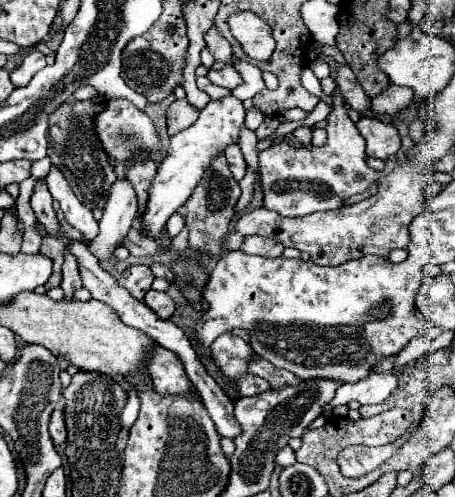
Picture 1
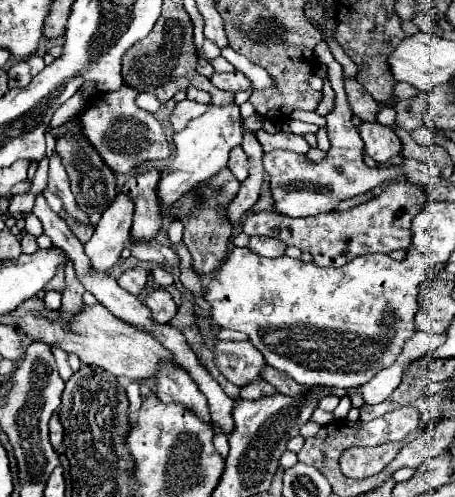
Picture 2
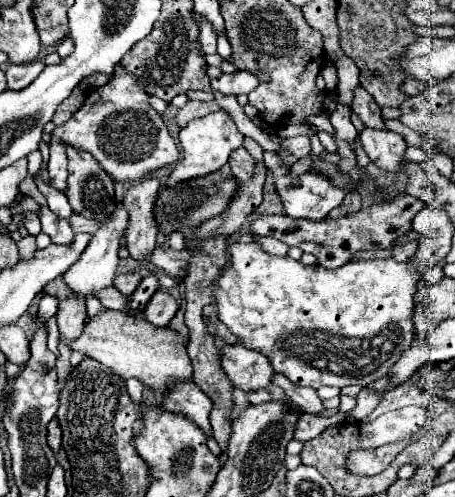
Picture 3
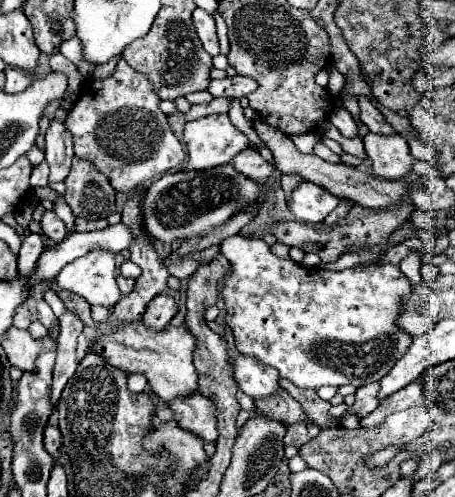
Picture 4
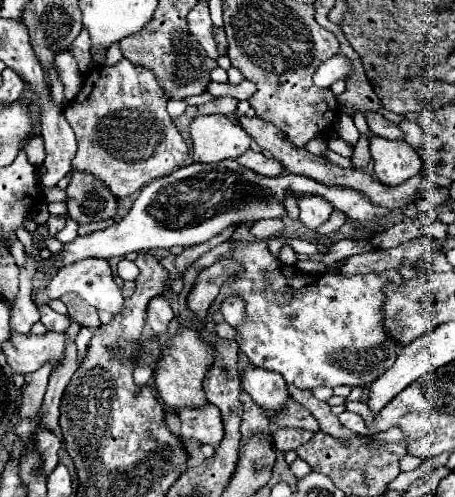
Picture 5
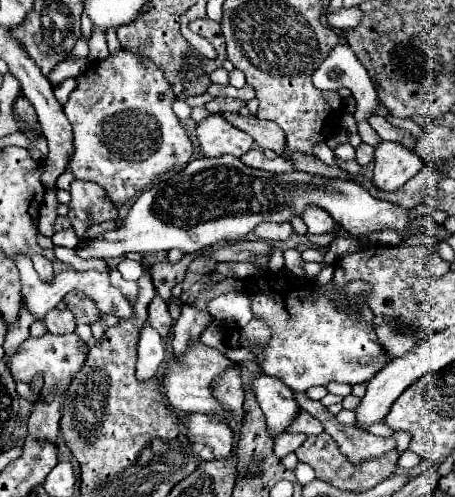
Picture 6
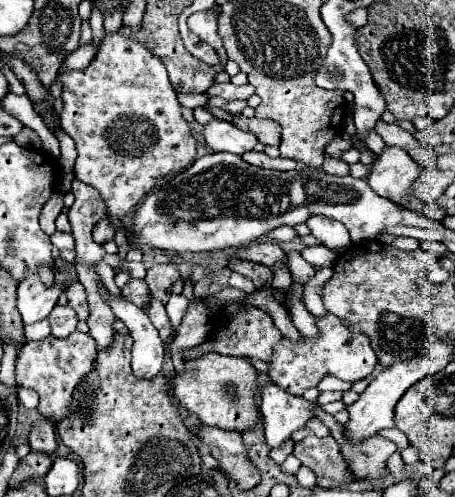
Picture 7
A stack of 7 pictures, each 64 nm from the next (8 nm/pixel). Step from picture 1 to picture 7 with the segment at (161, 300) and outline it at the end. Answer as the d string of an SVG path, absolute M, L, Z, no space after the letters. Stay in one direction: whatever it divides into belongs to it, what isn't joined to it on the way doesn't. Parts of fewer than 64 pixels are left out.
M152 298L150 304L148 304L148 308L146 308L146 312L148 312L154 328L160 332L160 338L166 342L166 340L174 334L174 328L170 326L170 318L168 318L168 314L166 314L164 304L162 304L160 300Z

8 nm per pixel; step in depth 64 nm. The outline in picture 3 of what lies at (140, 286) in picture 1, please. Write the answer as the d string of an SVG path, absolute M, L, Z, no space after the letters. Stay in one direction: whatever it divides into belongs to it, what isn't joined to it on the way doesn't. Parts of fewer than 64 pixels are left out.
M128 272L128 274L120 274L120 276L116 276L116 278L114 278L114 286L118 286L120 292L124 292L126 296L130 296L130 294L136 290L136 286L140 284L140 280L142 280L140 274Z

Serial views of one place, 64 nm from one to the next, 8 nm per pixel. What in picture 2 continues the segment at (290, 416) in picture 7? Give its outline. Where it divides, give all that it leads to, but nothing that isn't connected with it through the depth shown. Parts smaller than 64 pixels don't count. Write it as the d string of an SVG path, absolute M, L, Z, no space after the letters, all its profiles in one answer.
M218 340L214 346L216 368L236 386L250 384L260 378L260 368L264 368L264 356L250 342Z

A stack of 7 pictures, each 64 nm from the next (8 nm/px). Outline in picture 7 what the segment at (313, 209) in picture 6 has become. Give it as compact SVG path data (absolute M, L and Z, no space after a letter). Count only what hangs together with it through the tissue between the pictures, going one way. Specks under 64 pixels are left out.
M310 216L306 220L312 236L316 236L326 248L330 250L338 250L338 248L346 248L350 244L350 236L348 230L344 228L344 224L326 218L326 216Z

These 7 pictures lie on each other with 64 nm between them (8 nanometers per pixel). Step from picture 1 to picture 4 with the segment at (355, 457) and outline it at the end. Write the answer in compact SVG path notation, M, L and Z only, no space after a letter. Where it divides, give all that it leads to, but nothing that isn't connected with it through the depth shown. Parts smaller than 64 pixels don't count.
M384 448L384 450L380 450L380 452L374 452L374 454L370 454L368 456L368 462L366 464L370 464L370 468L374 466L376 468L376 464L382 464L382 466L386 466L396 454L400 452L400 448Z

